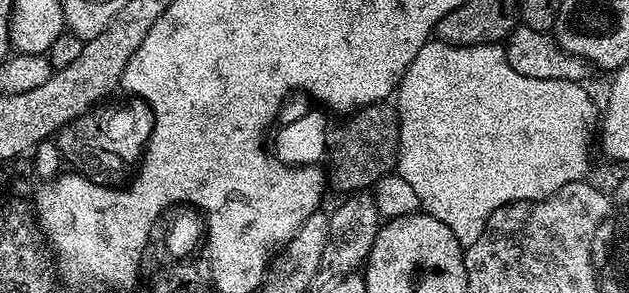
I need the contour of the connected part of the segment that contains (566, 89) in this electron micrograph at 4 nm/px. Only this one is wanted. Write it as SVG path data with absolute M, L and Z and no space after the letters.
M431 40L424 44L424 48L420 48L420 52L416 52L416 60L412 60L410 67L404 72L402 81L398 83L396 91L396 109L398 112L398 127L400 128L400 144L398 145L398 164L397 173L401 174L404 180L408 180L408 184L412 184L413 190L418 197L418 205L427 214L431 214L436 220L440 220L440 224L448 224L448 228L452 228L452 236L456 236L456 240L462 247L468 247L476 244L476 240L480 237L480 232L484 232L484 224L488 224L488 216L496 208L506 206L510 202L538 202L541 198L547 198L553 194L557 194L560 188L567 186L569 182L581 182L587 176L590 166L590 129L595 129L596 114L594 118L594 102L590 99L590 94L586 91L587 87L581 82L569 82L568 80L540 80L539 78L529 78L520 72L516 72L516 68L512 68L512 64L508 64L505 49L501 45L491 44L488 46L449 46L441 40Z

